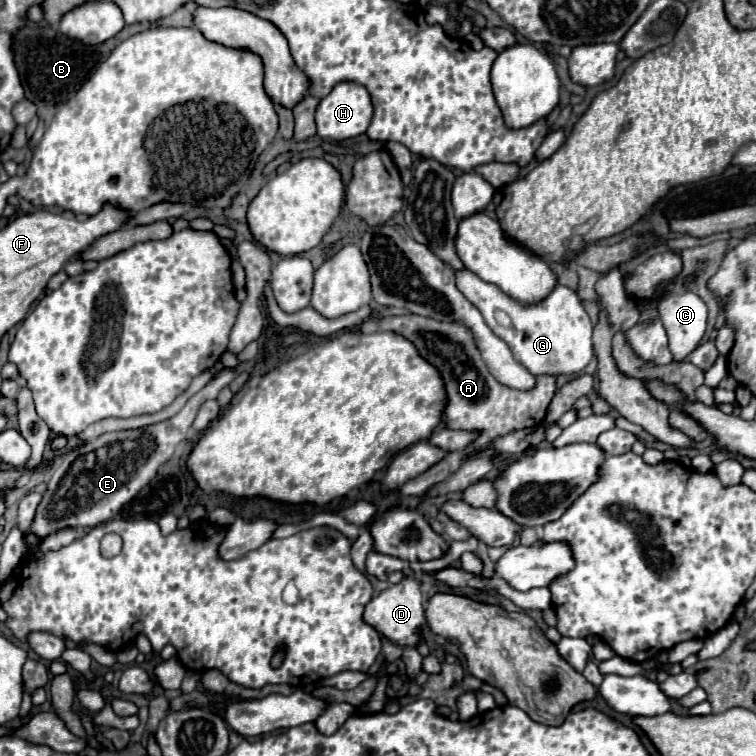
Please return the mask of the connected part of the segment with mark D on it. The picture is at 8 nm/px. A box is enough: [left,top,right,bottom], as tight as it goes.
[364,576,426,646]

